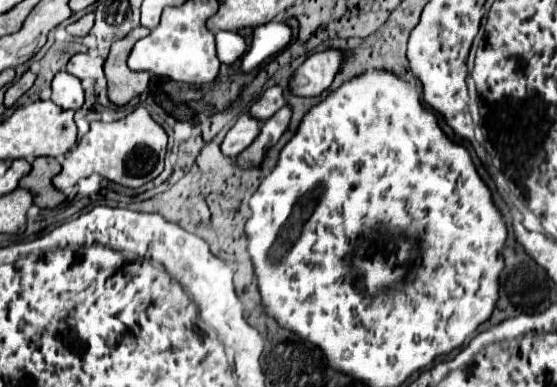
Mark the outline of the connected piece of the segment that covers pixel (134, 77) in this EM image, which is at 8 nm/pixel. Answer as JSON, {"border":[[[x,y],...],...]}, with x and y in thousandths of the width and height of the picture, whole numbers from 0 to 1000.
{"border":[[[242,70],[228,96],[199,116],[196,147],[189,158],[189,199],[196,214],[196,261],[206,271],[232,266],[242,245],[257,240],[260,225],[268,220],[271,194],[264,183],[239,183],[228,173],[232,132],[250,101],[264,90],[268,90],[268,75]]]}

